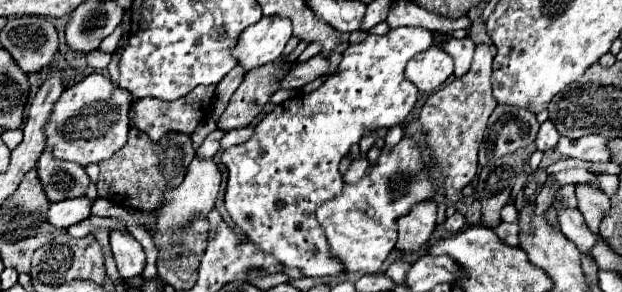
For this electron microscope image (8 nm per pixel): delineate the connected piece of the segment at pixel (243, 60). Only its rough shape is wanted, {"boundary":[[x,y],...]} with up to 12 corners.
{"boundary":[[262,17],[232,55],[244,71],[274,63],[292,37],[284,17]]}

